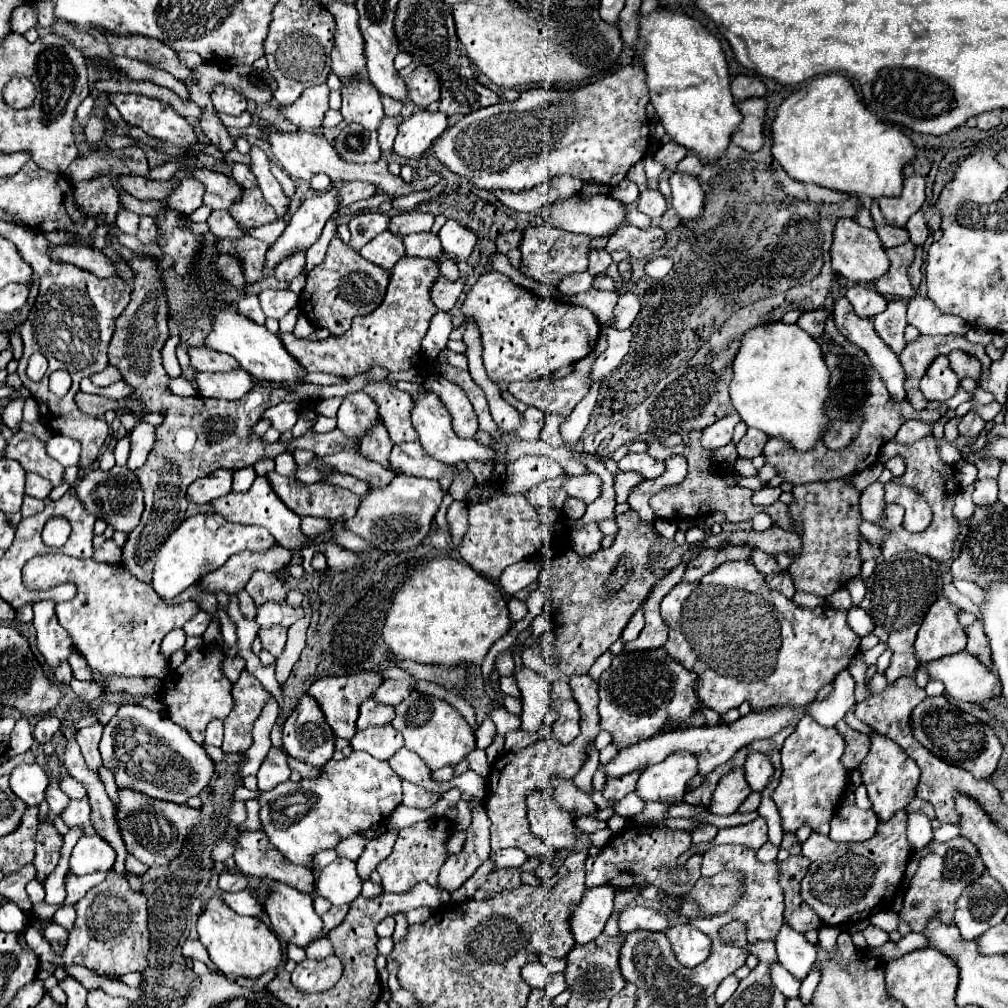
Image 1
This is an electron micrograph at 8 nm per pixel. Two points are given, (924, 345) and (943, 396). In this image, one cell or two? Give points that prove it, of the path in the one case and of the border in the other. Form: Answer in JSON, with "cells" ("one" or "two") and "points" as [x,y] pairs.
{"cells":"two","points":[[928,401],[925,397],[922,397],[919,384],[927,373],[929,366],[933,363],[933,360],[936,360],[937,356],[948,355]]}

